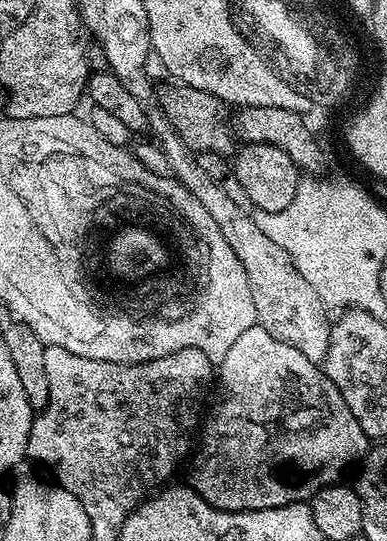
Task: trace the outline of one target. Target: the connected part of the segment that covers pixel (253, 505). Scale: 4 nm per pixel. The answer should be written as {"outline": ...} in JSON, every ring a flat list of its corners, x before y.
{"outline":[[263,326,248,328,228,348,228,356,216,370,216,390,222,393,218,407,210,419,205,419,192,454,199,474,192,488,218,510,263,510,293,502,309,503,320,488,335,485,353,462,361,463,368,453,364,428,356,424,356,416,344,404,340,388,328,380,325,369,290,344,276,340]]}

